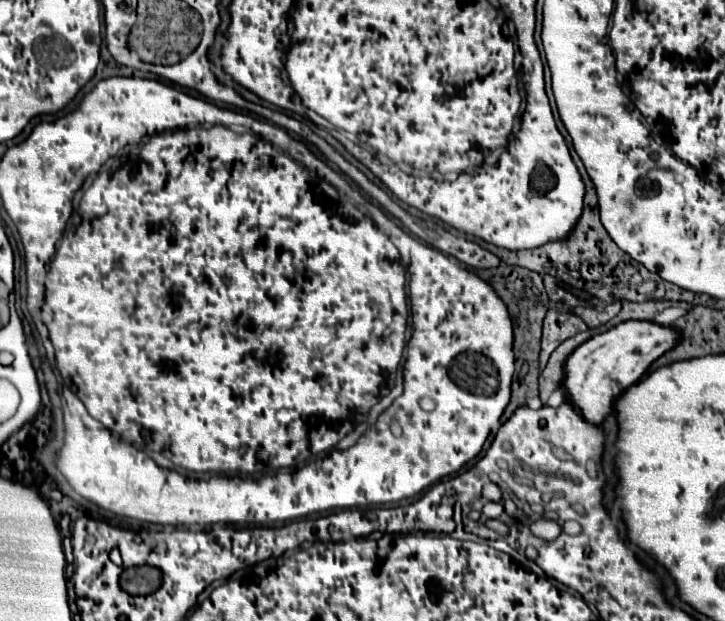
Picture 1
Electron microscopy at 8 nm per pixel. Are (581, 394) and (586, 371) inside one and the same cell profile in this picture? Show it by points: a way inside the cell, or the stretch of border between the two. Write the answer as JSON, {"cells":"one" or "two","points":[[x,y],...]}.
{"cells":"one","points":[[573,386]]}

